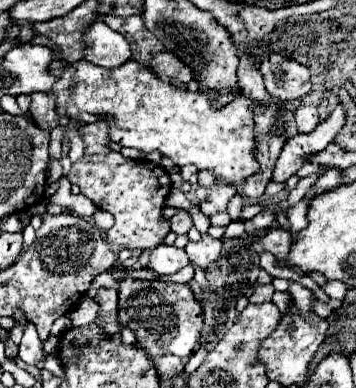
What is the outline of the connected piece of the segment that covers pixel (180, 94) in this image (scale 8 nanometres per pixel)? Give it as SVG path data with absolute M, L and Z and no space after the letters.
M53 60L49 70L57 78L51 88L57 114L79 124L105 120L109 124L109 138L121 146L131 146L145 154L159 152L181 168L195 164L199 170L211 170L219 180L231 184L249 178L259 168L253 156L253 116L263 110L263 106L251 102L243 94L225 108L213 110L211 94L189 92L187 88L163 82L135 60L115 70L99 68L85 60L73 64Z

